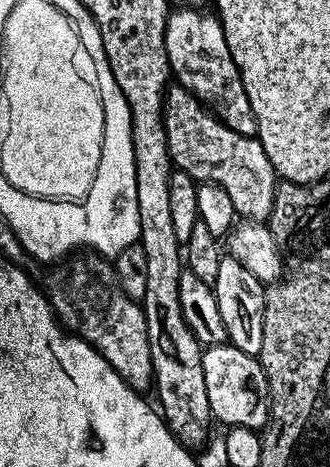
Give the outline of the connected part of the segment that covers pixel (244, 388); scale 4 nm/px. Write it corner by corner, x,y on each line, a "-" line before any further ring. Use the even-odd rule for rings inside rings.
211,344
203,351
203,371
205,372
205,392
209,392
211,417
216,423
224,422
224,427
244,426
250,430
262,431
271,418
271,393
265,368
258,357
247,355
230,344

